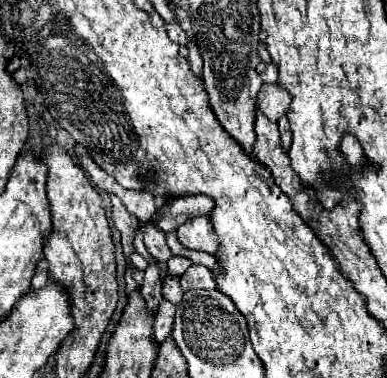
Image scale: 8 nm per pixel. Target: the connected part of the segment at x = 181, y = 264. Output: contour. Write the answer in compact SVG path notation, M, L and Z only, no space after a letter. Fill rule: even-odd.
M177 255L177 257L171 257L171 259L167 261L167 265L169 265L169 273L173 273L173 275L183 275L193 263L191 263L191 259Z

